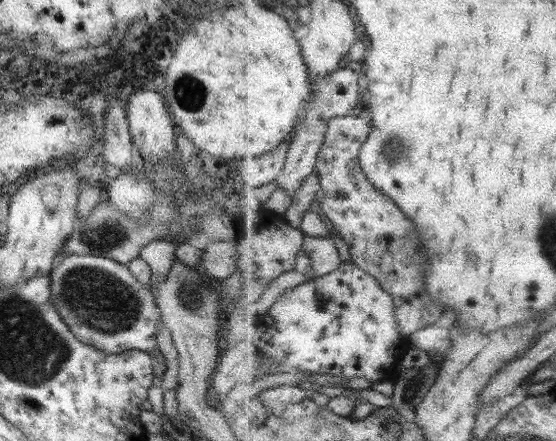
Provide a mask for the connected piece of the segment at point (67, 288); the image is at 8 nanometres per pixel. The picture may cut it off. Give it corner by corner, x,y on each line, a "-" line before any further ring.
68,254
61,258
60,264
54,266
48,274
51,277
52,305
80,341
107,354
119,354
136,349
152,356
153,366
157,365
155,351
159,351
159,348
156,335
161,315
155,303
155,295
150,286
143,285
134,277
125,263
99,255

